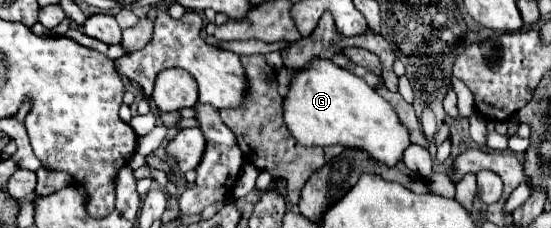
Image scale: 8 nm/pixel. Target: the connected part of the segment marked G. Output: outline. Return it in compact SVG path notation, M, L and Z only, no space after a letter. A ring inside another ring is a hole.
M315 57L307 67L293 71L289 95L283 101L283 117L299 145L343 145L363 149L367 157L395 167L409 147L409 131L393 107L361 77L337 67L329 59Z

